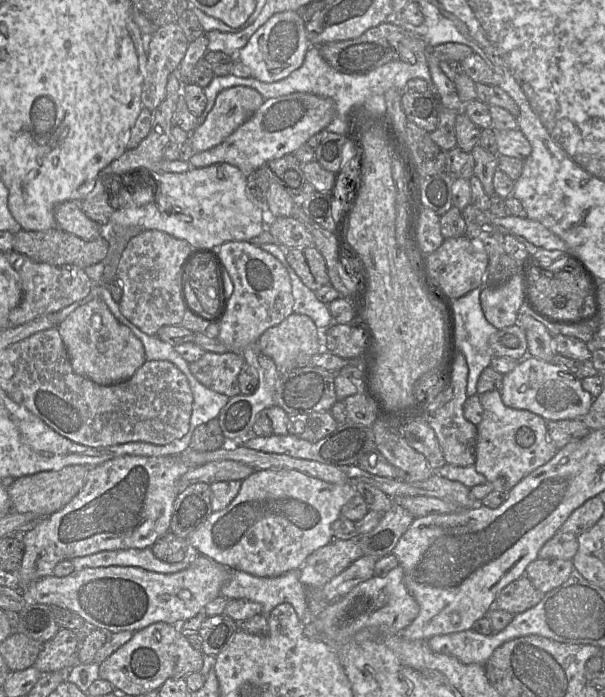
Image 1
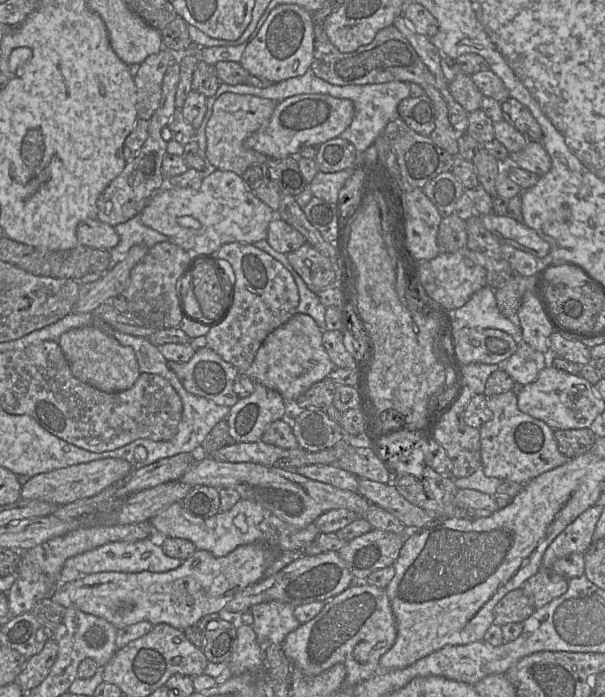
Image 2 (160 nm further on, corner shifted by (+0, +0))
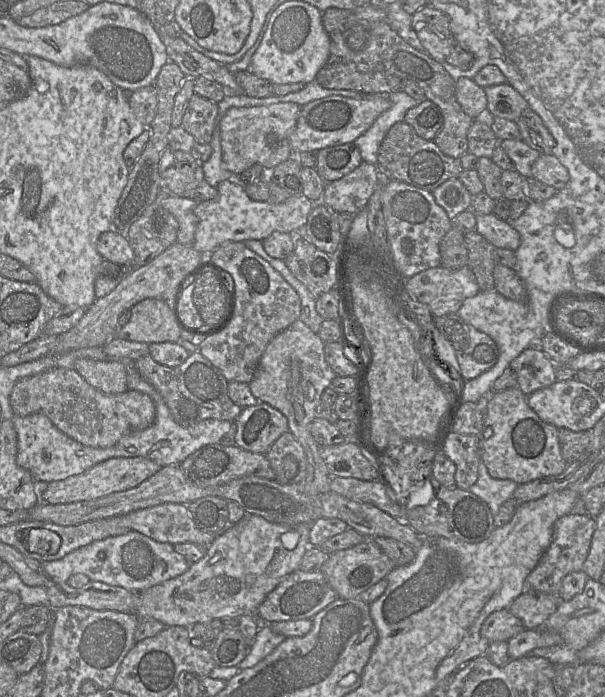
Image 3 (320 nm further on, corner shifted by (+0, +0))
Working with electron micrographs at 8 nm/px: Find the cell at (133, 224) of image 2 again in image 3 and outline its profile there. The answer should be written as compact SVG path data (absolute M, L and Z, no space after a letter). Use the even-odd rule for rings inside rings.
M161 192L154 203L159 203L176 218L179 225L177 243L192 246L198 225L198 217L195 214L198 202L191 198Z

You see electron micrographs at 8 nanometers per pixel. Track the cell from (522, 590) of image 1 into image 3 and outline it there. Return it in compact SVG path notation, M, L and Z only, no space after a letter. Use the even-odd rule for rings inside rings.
M508 608L492 612L483 622L481 635L490 642L508 641L525 628L522 621Z

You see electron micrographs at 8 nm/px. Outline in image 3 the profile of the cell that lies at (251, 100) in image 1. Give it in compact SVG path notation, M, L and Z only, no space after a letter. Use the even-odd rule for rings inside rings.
M281 102L263 106L231 107L219 122L222 161L235 175L260 164L272 169L293 155L290 135L293 132L301 106Z

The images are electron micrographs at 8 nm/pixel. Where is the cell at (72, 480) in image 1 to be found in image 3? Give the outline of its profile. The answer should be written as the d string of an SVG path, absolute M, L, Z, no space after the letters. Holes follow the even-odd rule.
M116 457L105 460L64 480L48 483L42 498L49 504L69 504L79 501L90 501L113 493L134 488L154 475L162 468L157 462L144 457Z

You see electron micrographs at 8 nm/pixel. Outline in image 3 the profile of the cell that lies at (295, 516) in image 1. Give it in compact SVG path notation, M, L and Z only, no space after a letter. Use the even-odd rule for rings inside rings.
M163 503L120 515L121 526L160 543L194 543L209 546L218 534L200 530L186 504Z

